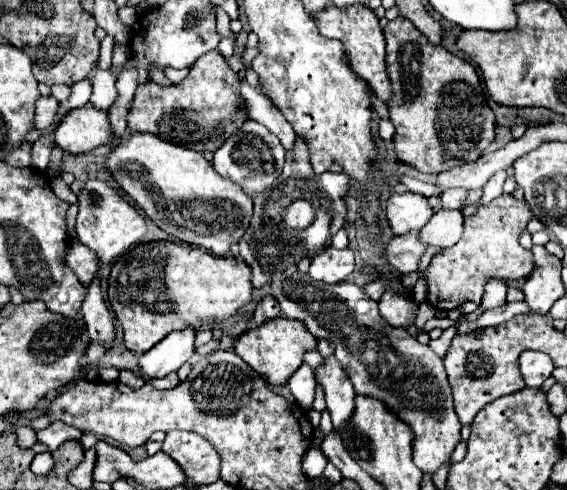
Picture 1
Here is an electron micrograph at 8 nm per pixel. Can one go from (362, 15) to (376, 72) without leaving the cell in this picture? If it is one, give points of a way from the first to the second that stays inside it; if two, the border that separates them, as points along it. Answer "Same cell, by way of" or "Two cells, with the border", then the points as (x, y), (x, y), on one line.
Same cell, by way of (381, 57)

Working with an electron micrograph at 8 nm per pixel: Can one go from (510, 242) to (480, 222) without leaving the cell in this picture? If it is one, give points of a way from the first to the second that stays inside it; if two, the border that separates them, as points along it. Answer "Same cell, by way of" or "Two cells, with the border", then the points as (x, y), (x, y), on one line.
Same cell, by way of (497, 231)

